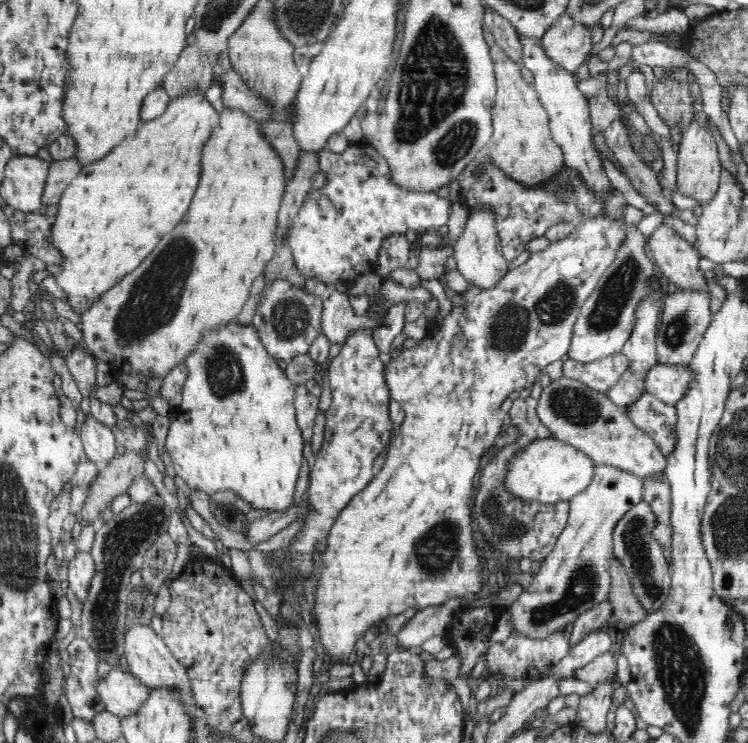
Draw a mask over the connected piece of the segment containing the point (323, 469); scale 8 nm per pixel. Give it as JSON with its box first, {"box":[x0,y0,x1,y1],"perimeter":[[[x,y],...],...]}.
{"box":[288,329,396,578],"perimeter":[[[365,329],[355,333],[343,345],[340,354],[325,366],[333,402],[329,410],[325,412],[324,441],[315,458],[315,464],[309,472],[309,496],[307,499],[309,501],[309,511],[305,514],[304,523],[291,541],[292,546],[289,549],[292,558],[289,560],[288,569],[294,570],[295,574],[302,576],[302,578],[314,577],[314,566],[316,564],[314,564],[313,556],[314,552],[317,551],[318,544],[325,544],[324,542],[330,534],[330,528],[334,526],[338,514],[373,479],[376,456],[380,456],[386,450],[396,430],[389,416],[389,403],[392,398],[384,378],[385,365],[378,357],[380,351],[374,343],[372,332],[373,329]]]}

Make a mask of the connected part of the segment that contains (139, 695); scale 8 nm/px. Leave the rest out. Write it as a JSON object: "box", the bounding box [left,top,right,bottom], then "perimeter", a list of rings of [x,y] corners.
{"box":[96,665,148,719],"perimeter":[[[120,665],[108,667],[105,678],[98,678],[96,689],[105,710],[119,719],[136,714],[148,698],[148,687],[130,671],[122,671]]]}

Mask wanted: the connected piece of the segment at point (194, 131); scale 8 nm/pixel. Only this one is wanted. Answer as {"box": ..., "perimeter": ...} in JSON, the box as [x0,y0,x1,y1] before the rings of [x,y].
{"box":[51,90,219,316],"perimeter":[[[188,90],[188,92],[180,94],[178,98],[170,98],[170,104],[164,110],[164,114],[160,114],[154,120],[143,121],[140,124],[142,128],[136,132],[134,138],[122,140],[102,160],[96,160],[92,164],[84,164],[81,166],[80,172],[72,179],[72,182],[69,182],[68,188],[62,194],[59,200],[57,215],[55,216],[54,223],[51,224],[51,241],[57,252],[61,254],[63,260],[60,265],[62,271],[58,271],[54,280],[56,280],[56,284],[62,287],[62,290],[68,295],[67,303],[72,307],[74,312],[82,316],[85,311],[88,311],[88,308],[91,308],[96,302],[99,302],[106,292],[109,292],[116,284],[119,284],[118,280],[120,278],[124,278],[126,274],[130,274],[132,270],[136,270],[142,264],[144,258],[156,248],[156,244],[160,242],[162,236],[172,232],[176,224],[181,222],[182,216],[186,214],[188,206],[190,206],[190,200],[194,196],[194,188],[198,184],[198,174],[201,172],[201,156],[204,145],[210,140],[210,135],[214,128],[216,128],[218,122],[219,114],[212,107],[208,99],[206,99],[206,96],[201,94],[201,92],[197,92],[197,90]]]}

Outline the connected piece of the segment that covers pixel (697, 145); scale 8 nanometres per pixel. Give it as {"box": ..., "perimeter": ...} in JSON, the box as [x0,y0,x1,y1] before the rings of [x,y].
{"box":[676,119,723,205],"perimeter":[[[692,119],[688,126],[682,130],[677,151],[677,175],[676,191],[694,198],[696,202],[702,205],[702,202],[708,202],[714,198],[720,184],[721,170],[723,169],[719,159],[719,150],[717,142],[706,128],[698,124],[696,119]]]}

